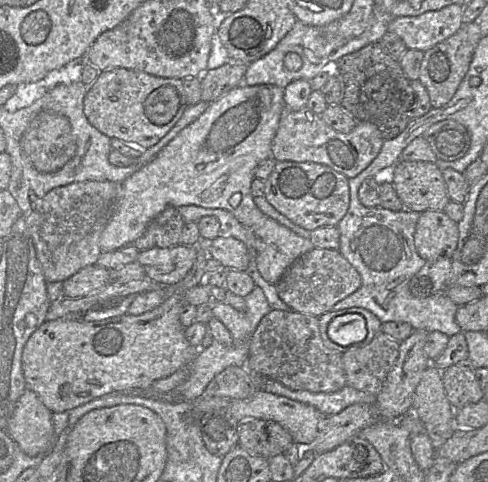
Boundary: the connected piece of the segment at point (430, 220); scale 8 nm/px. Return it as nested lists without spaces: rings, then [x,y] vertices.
[[[425,211],[420,214],[414,243],[418,255],[426,262],[451,258],[458,239],[458,223],[444,211]]]

